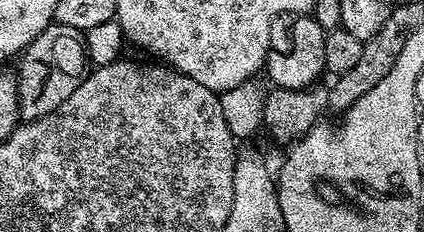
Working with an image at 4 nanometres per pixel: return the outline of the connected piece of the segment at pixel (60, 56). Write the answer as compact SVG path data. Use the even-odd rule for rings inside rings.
M51 23L20 54L17 62L18 98L20 99L19 118L23 122L35 121L60 107L72 91L82 82L88 72L88 54L83 30Z

